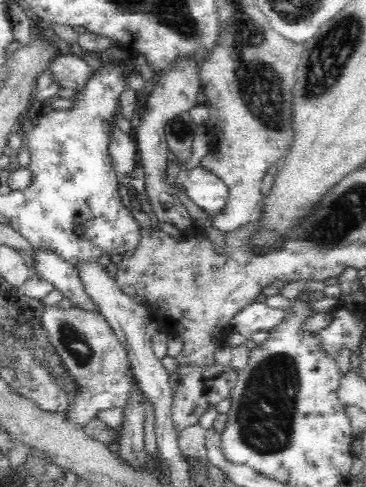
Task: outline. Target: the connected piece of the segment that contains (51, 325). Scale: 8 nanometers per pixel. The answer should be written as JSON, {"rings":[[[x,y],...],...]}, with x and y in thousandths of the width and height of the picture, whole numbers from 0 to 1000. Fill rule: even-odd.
{"rings":[[[199,622],[191,632],[126,628],[115,669],[131,680],[134,702],[167,731],[175,754],[205,776],[216,807],[191,823],[189,852],[202,869],[238,873],[270,842],[366,838],[399,830],[352,741],[350,710],[322,692],[306,663],[260,630]]]}

